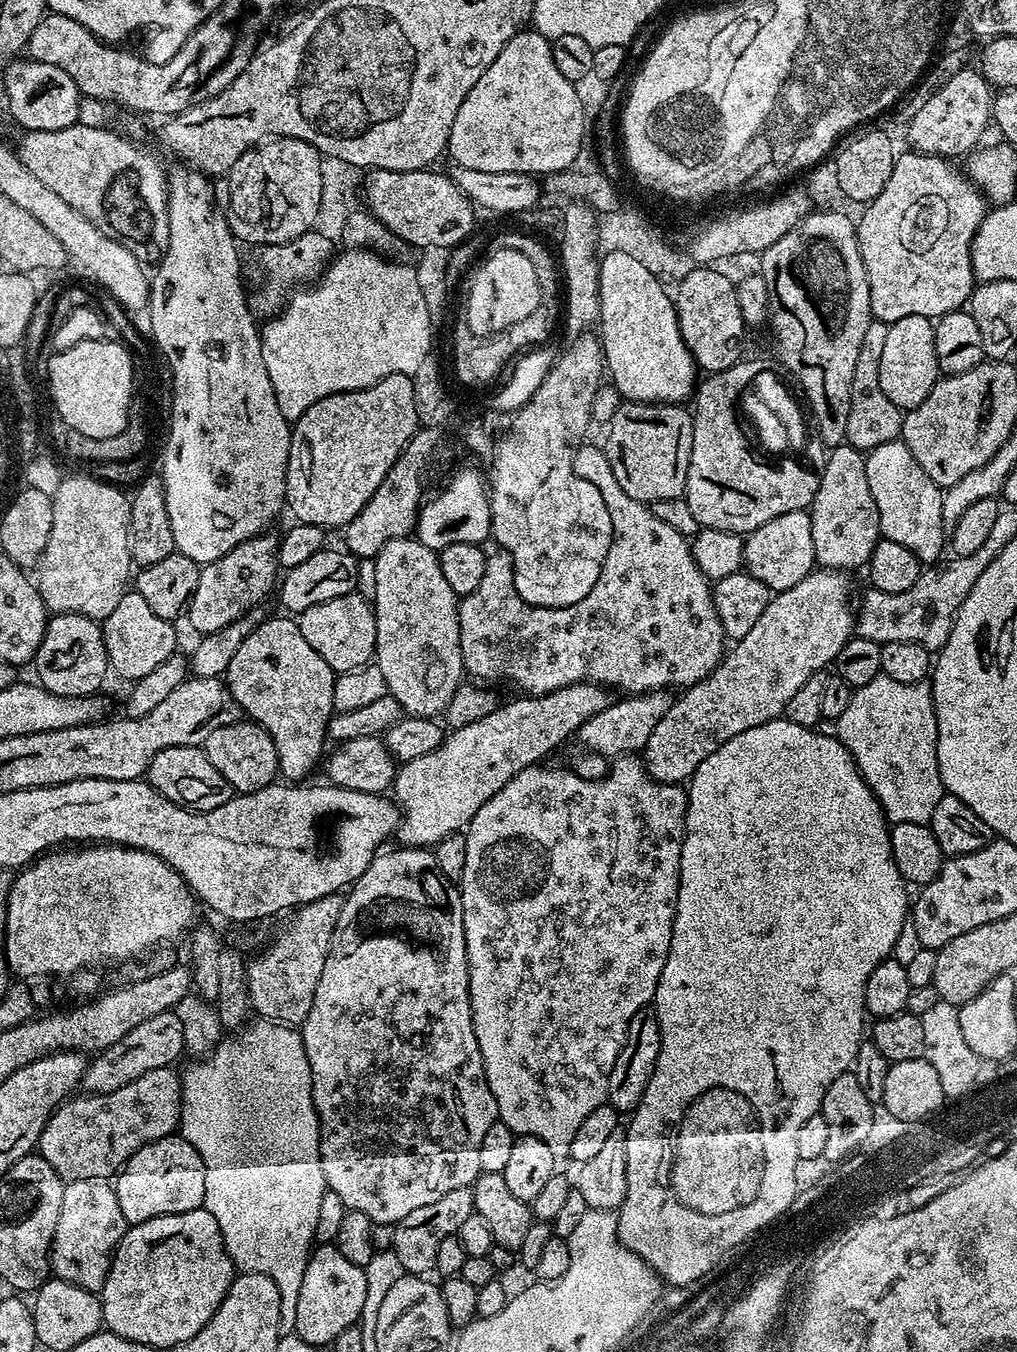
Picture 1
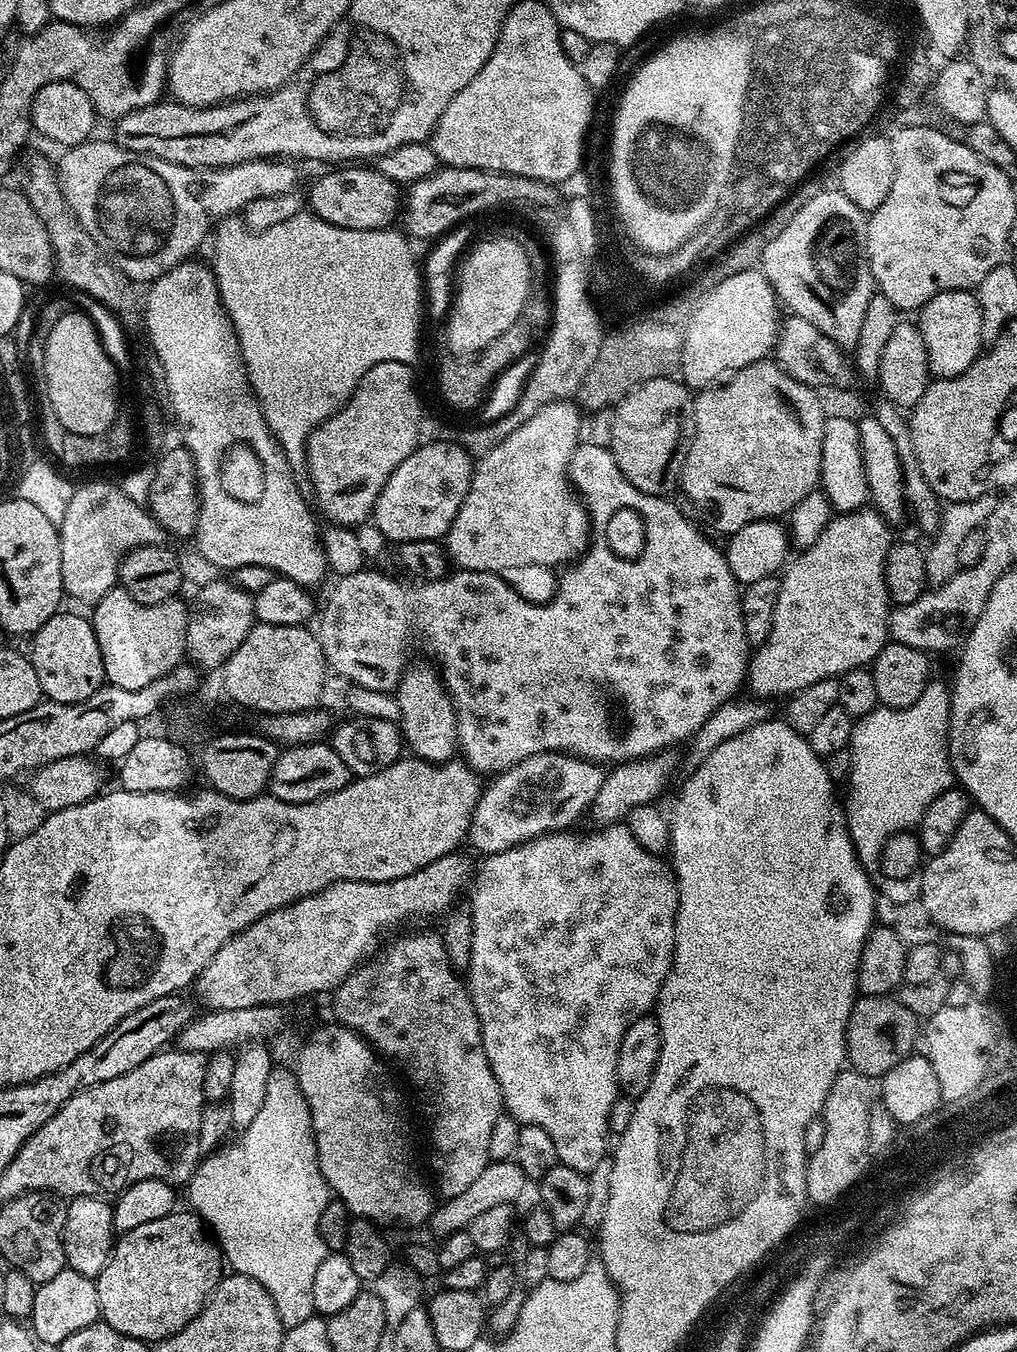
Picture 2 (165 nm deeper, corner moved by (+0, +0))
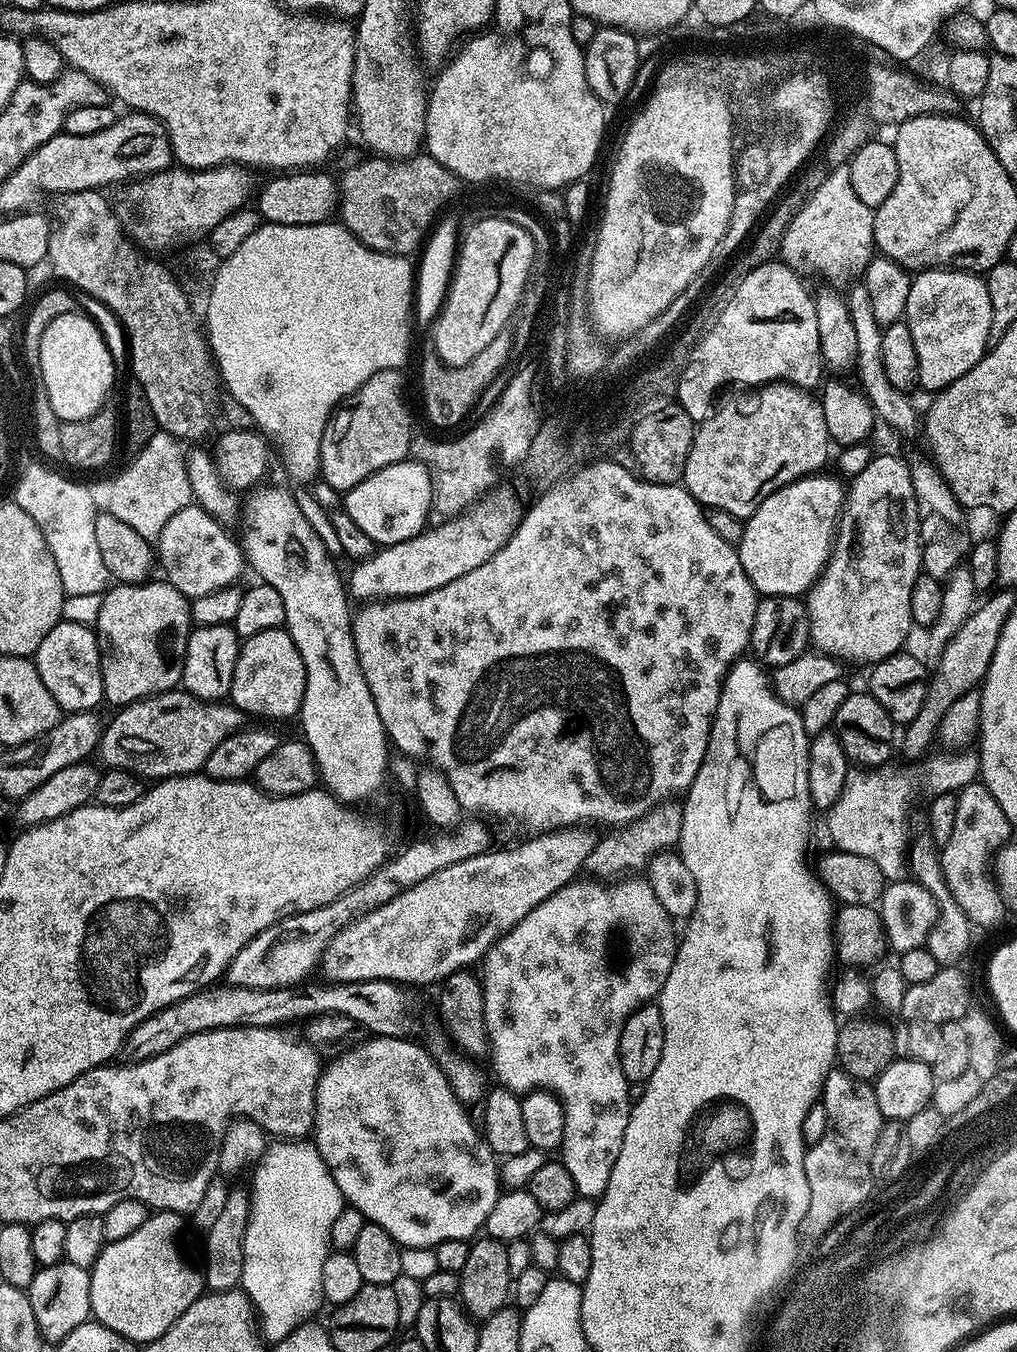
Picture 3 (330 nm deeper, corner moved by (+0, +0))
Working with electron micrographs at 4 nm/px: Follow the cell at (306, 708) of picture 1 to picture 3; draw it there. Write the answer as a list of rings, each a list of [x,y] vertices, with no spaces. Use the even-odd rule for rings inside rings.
[[[287,628],[262,630],[241,643],[230,693],[231,703],[241,712],[249,717],[269,716],[272,720],[284,720],[287,716],[295,717],[300,711],[305,690],[306,666]]]

